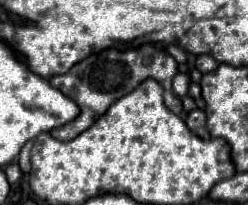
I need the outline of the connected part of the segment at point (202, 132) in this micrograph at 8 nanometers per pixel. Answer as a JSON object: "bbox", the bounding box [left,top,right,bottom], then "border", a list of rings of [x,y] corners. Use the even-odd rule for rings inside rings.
{"bbox":[187,110,209,138],"border":[[[193,110],[193,112],[189,112],[189,116],[187,116],[187,128],[193,132],[193,134],[197,134],[199,138],[209,138],[209,132],[207,132],[207,128],[205,128],[205,112],[203,110]]]}

